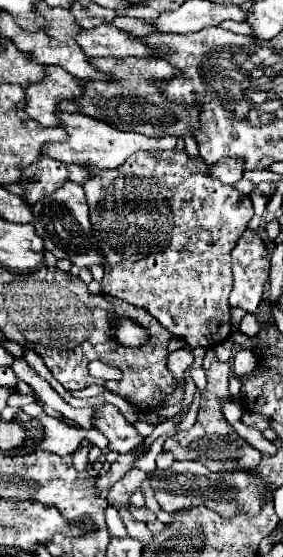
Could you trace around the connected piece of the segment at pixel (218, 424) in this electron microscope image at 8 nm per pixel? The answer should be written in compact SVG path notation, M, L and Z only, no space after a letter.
M209 348L209 352L203 358L203 370L205 370L205 376L207 376L207 386L205 386L203 396L201 396L199 420L193 424L193 430L179 432L177 442L173 442L173 438L169 438L163 448L173 450L175 460L197 460L213 472L257 468L259 462L261 462L261 452L257 448L253 448L249 442L245 442L245 438L241 438L231 424L227 428L227 420L221 412L221 402L231 400L231 394L229 394L229 376L233 372L231 364L229 362L227 364L217 362L213 348Z

